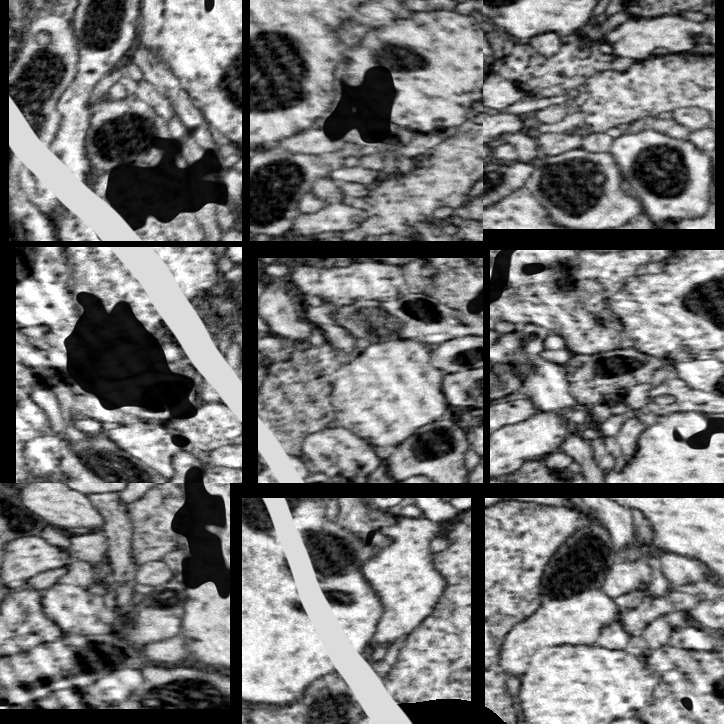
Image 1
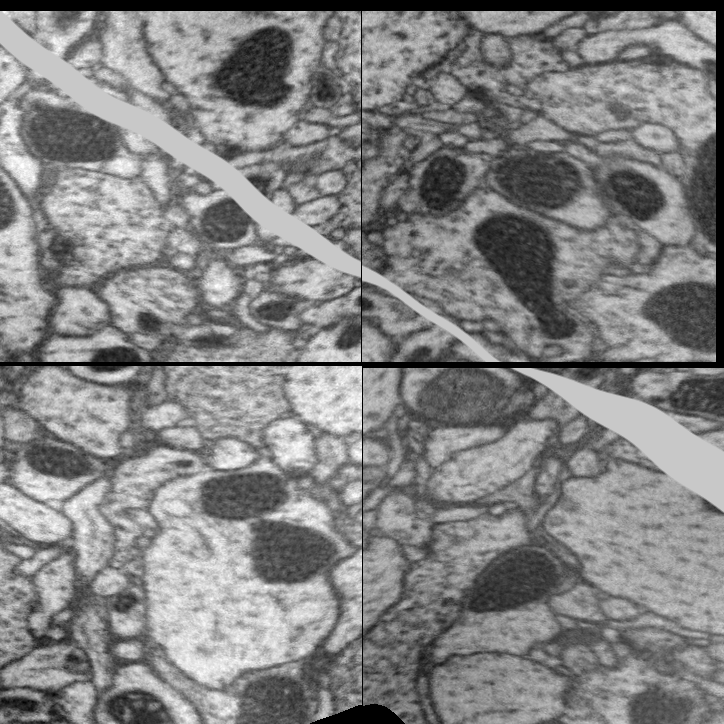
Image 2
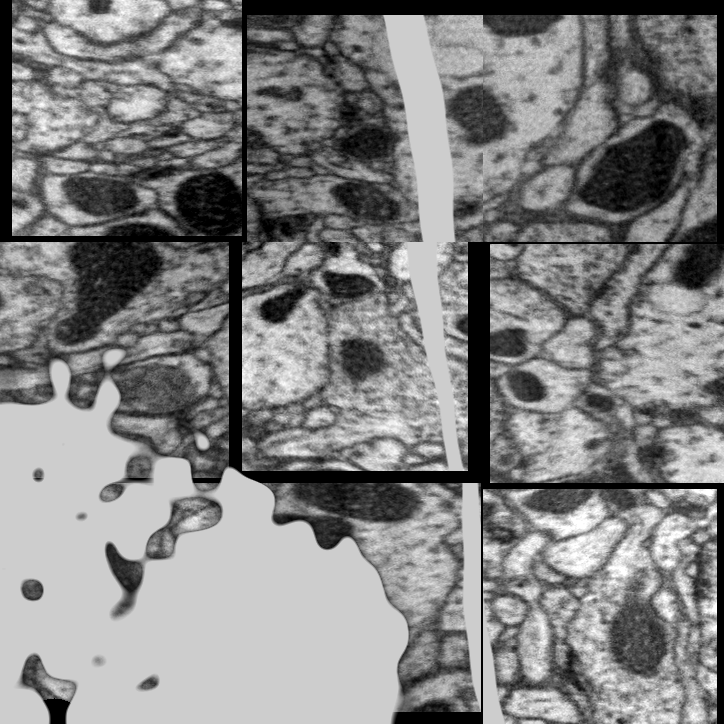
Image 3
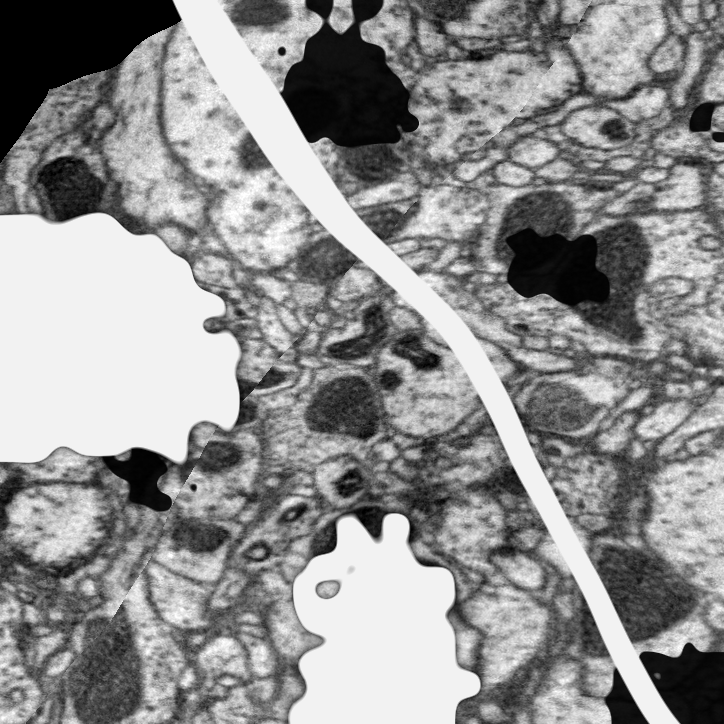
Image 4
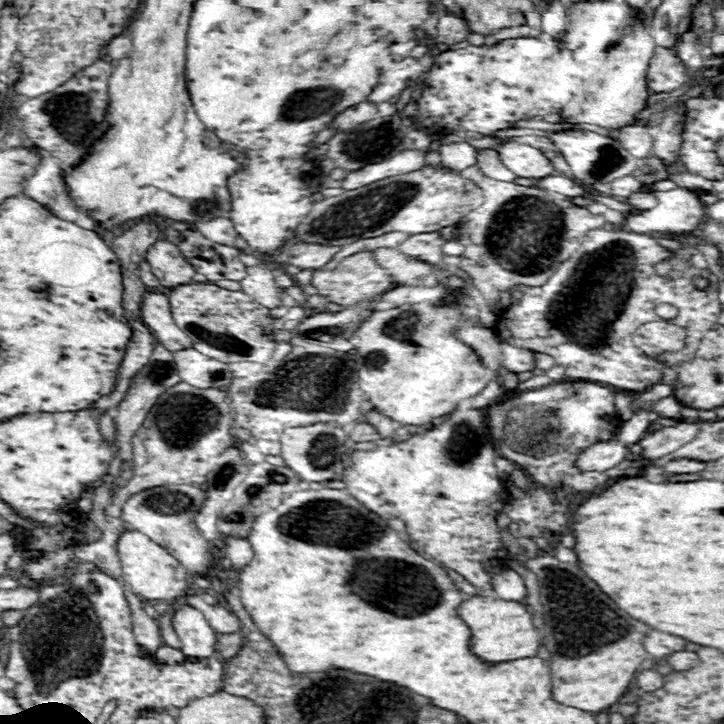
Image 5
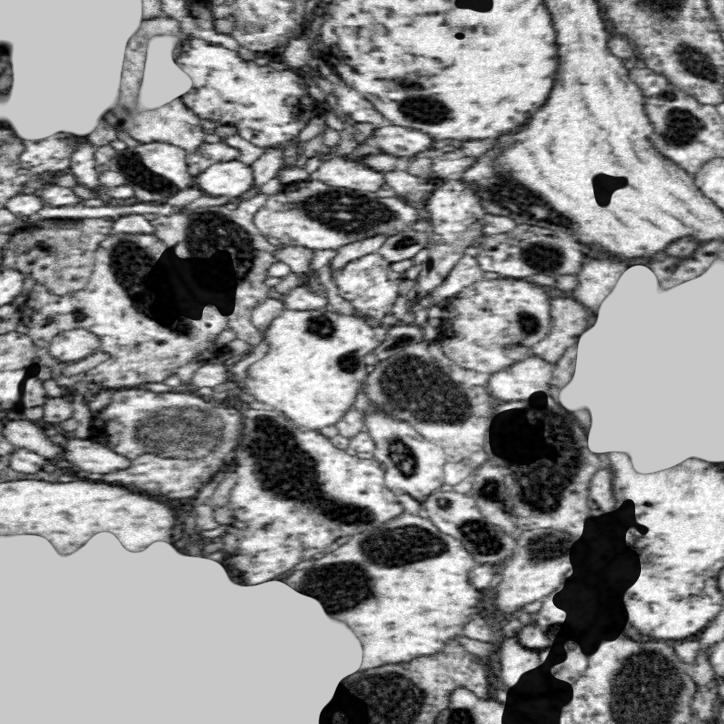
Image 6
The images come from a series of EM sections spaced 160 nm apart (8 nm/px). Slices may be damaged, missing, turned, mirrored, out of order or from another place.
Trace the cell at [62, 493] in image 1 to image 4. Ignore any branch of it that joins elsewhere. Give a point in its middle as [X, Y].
[181, 602]

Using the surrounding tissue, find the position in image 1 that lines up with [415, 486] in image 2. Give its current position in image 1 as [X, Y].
[477, 467]

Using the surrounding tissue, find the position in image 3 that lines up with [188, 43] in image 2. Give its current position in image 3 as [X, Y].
[550, 96]

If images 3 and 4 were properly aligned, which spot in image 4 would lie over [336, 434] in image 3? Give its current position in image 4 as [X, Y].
[363, 474]

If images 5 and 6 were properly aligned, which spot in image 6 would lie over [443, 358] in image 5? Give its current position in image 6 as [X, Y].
[296, 375]

